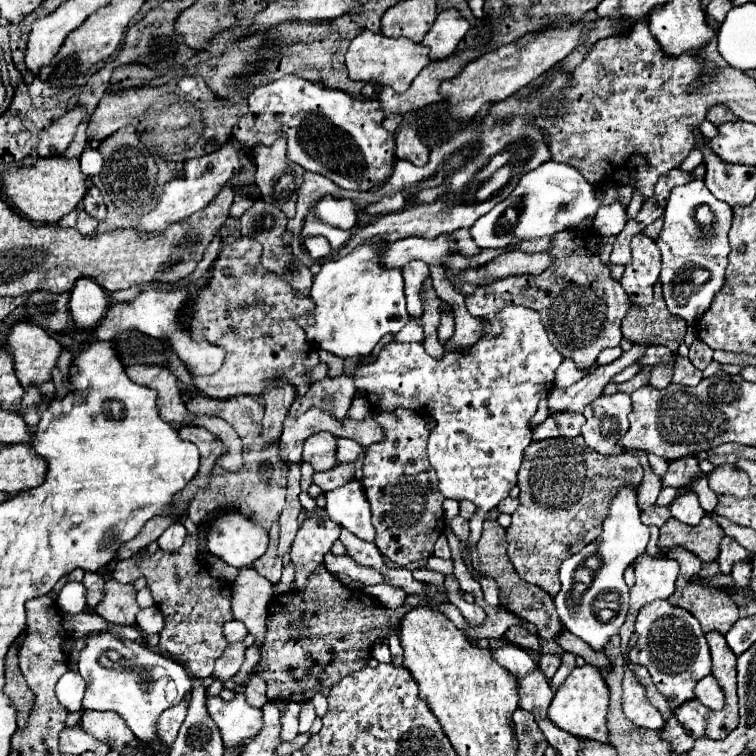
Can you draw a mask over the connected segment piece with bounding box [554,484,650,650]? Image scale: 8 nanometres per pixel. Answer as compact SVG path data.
M624 484L618 488L610 504L600 538L586 544L582 552L572 554L568 560L564 560L560 568L562 588L554 596L554 604L560 614L560 620L574 636L588 642L594 650L602 650L626 620L628 586L622 574L626 566L646 550L648 538L650 538L650 530L640 520L636 486Z

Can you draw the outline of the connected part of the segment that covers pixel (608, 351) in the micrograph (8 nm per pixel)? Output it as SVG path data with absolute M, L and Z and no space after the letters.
M616 346L616 348L604 348L600 354L598 354L598 364L608 364L608 362L614 362L616 358L620 358L622 354L622 348Z

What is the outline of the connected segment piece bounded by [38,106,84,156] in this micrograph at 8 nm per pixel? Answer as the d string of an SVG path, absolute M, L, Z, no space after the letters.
M74 106L62 118L58 118L50 126L46 126L38 140L38 156L64 154L64 150L72 142L72 136L82 118L84 118L84 108Z

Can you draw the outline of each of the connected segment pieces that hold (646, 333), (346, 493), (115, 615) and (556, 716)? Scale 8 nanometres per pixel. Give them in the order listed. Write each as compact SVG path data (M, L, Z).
M656 282L654 302L648 308L636 308L632 304L622 320L622 334L630 342L662 344L676 352L678 344L684 340L686 324L680 316L670 316L662 298L662 284Z
M358 480L326 492L326 512L332 520L356 534L360 540L374 542L368 500L364 496L364 486Z
M110 578L104 586L104 592L104 600L94 608L94 612L104 616L106 622L132 626L136 622L136 614L140 612L134 584L120 584L118 580Z
M584 664L582 668L574 668L572 674L564 680L564 684L556 690L554 700L548 708L548 718L562 730L578 736L608 742L606 728L606 712L608 712L608 686L600 672L594 666Z

